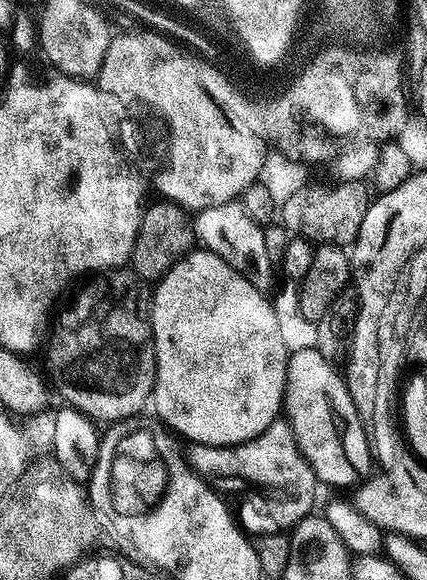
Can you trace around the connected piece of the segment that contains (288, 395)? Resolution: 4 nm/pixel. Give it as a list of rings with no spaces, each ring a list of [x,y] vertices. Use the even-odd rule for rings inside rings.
[[[316,346],[296,348],[287,365],[283,415],[318,484],[353,489],[370,478],[375,455],[366,424],[351,401],[351,393],[347,393],[344,374],[333,367]]]

